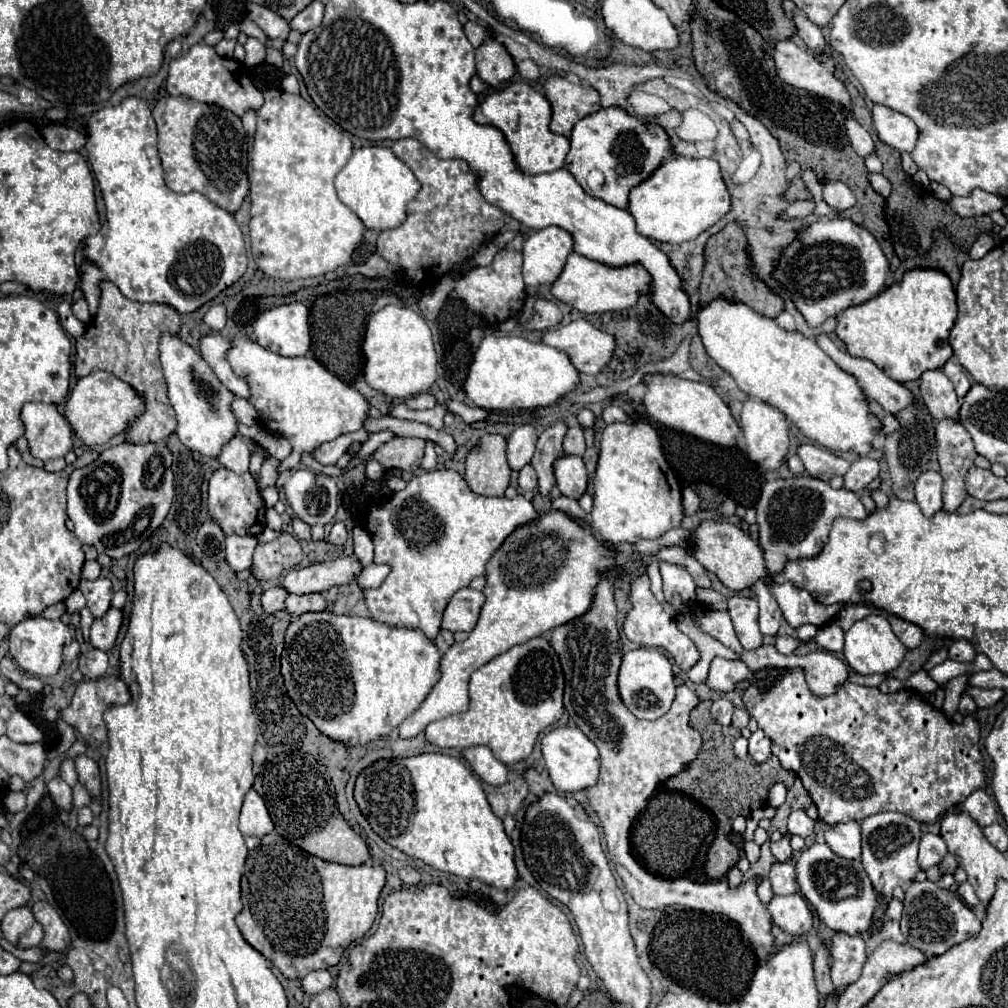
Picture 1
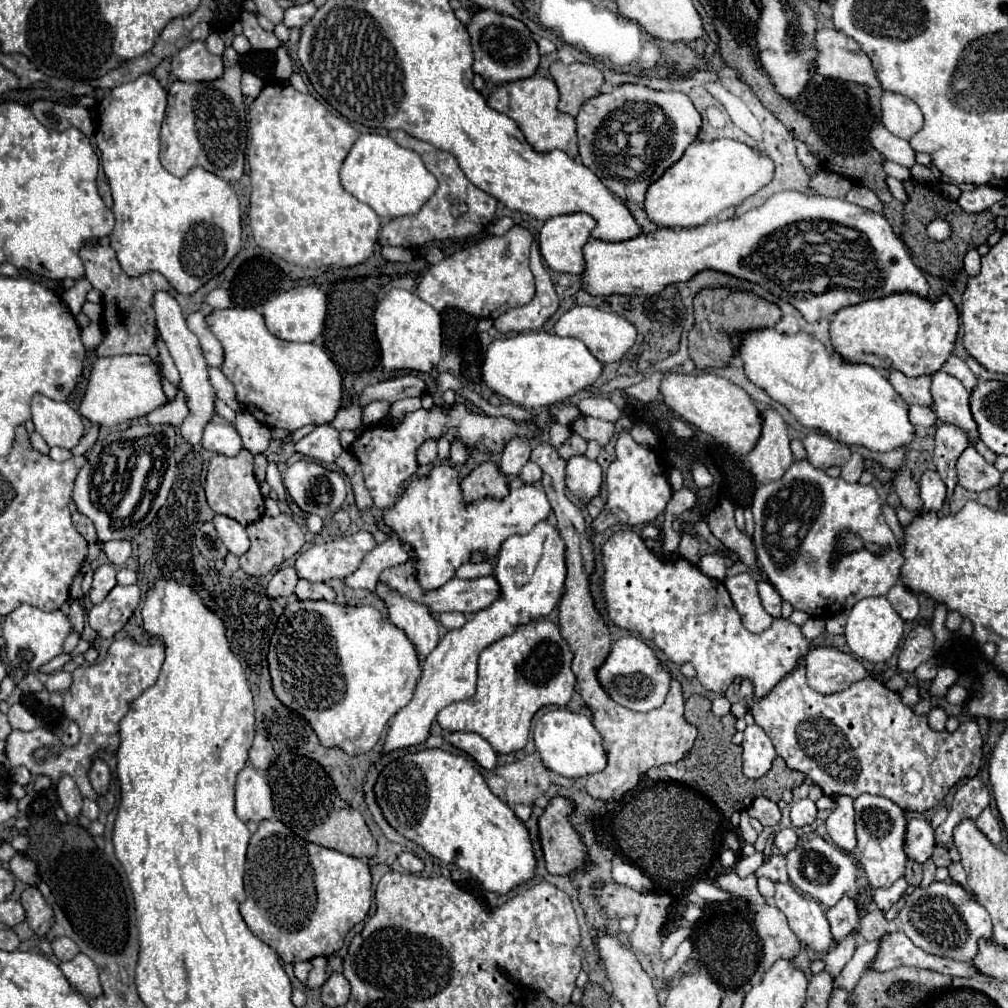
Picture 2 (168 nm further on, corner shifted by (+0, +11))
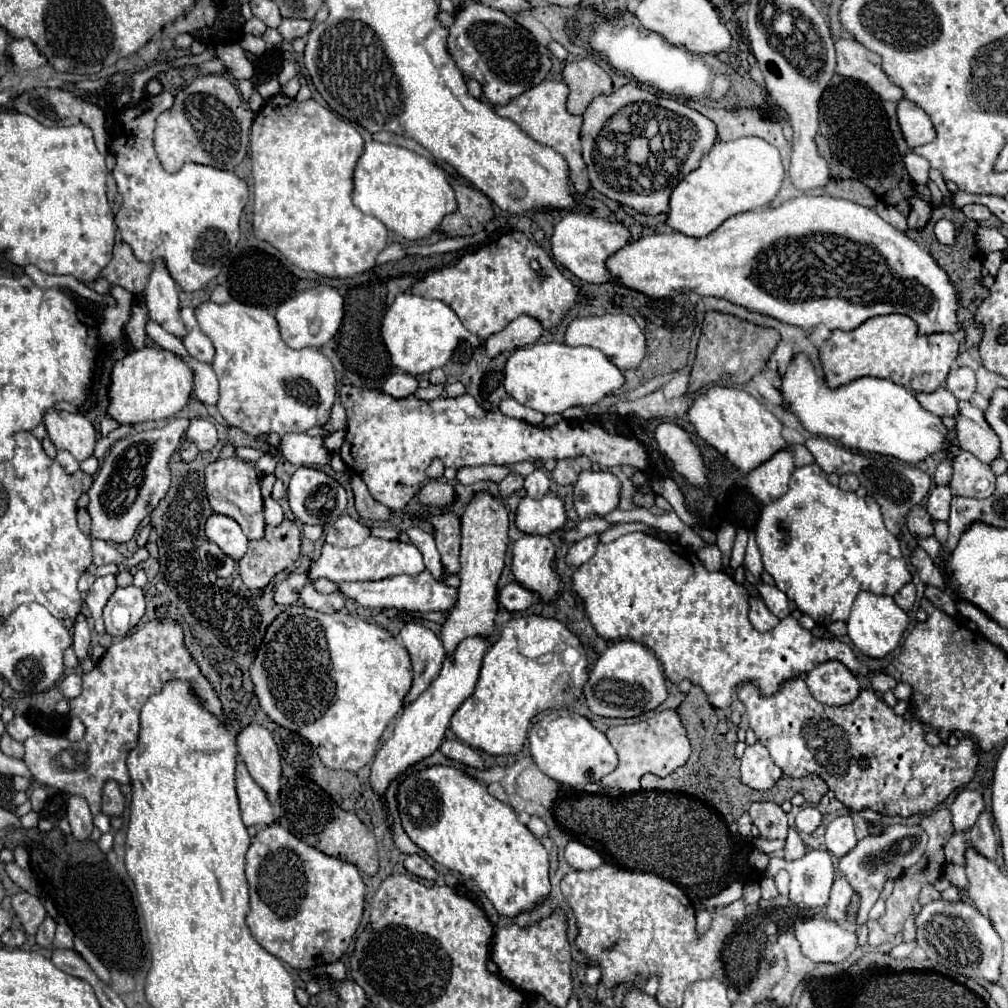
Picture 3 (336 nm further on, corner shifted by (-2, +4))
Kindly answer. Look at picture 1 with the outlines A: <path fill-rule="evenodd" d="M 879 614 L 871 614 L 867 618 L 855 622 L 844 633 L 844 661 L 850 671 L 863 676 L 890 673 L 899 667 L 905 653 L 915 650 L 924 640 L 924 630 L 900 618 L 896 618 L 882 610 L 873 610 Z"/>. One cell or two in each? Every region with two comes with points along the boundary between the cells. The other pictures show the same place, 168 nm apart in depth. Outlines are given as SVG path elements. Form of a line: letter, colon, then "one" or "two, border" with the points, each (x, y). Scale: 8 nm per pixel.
A: two, border (879, 614), (882, 614), (890, 623), (892, 632), (907, 650)

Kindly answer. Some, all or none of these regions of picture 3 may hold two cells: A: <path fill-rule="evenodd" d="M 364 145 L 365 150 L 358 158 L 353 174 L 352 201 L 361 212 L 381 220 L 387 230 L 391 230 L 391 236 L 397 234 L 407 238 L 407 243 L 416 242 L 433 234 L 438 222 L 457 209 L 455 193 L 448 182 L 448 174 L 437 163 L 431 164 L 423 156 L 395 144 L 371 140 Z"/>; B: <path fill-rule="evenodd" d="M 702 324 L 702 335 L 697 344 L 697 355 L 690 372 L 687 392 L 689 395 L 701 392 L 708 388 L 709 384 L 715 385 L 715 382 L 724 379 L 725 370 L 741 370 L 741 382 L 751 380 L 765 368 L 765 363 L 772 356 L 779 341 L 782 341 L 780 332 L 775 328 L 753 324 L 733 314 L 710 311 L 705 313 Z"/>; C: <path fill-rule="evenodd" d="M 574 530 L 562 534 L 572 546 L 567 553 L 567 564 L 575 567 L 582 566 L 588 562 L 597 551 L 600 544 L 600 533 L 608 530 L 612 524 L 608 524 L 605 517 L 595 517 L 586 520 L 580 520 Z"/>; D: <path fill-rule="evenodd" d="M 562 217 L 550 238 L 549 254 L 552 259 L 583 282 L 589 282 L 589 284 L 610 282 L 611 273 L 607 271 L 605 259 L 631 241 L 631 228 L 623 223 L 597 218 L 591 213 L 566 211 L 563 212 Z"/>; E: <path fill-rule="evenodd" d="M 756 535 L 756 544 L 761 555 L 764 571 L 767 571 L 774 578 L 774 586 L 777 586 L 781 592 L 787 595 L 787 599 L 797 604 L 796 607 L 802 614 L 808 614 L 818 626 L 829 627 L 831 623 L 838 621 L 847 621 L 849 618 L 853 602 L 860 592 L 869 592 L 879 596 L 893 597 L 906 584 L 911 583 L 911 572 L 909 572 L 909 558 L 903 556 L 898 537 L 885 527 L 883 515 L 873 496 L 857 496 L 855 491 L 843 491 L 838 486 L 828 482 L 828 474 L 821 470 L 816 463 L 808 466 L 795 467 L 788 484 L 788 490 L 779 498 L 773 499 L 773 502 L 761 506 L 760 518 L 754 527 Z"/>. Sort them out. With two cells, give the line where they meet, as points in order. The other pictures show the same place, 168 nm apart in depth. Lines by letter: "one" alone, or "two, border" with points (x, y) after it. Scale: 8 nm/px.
A: one
B: one
C: two, border (599, 533), (590, 533), (572, 543)
D: one
E: one

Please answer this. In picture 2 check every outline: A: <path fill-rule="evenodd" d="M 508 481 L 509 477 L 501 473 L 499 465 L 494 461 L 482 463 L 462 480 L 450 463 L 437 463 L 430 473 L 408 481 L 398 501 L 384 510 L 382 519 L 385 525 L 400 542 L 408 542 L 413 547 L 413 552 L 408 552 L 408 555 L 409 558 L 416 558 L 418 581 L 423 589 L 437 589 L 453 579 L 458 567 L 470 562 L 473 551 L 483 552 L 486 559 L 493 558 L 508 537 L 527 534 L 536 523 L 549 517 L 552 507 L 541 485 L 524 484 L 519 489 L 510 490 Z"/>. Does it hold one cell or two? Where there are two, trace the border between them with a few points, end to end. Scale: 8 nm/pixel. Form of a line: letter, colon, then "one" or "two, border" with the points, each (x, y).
A: two, border (460, 480), (459, 485), (462, 498), (467, 503), (483, 497), (502, 498), (510, 490)

